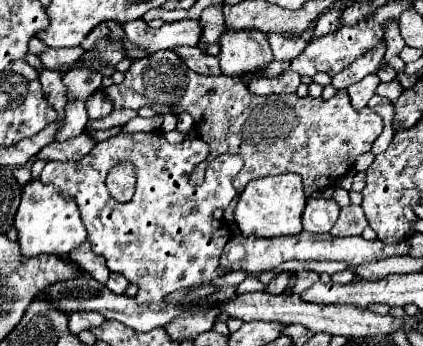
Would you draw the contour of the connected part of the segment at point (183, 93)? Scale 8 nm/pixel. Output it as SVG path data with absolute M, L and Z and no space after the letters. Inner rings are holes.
M159 50L133 62L125 72L125 80L105 88L105 94L113 100L117 110L149 106L155 114L187 112L193 116L197 132L211 146L211 154L191 172L191 186L199 186L204 181L207 165L213 158L229 152L245 160L243 170L233 178L237 192L251 180L295 172L303 178L305 194L311 196L315 190L333 186L345 176L355 164L355 158L369 152L375 138L383 132L383 118L371 108L355 110L345 90L329 100L311 96L299 98L297 94L255 96L241 80L195 74L183 66L179 56L171 50Z

